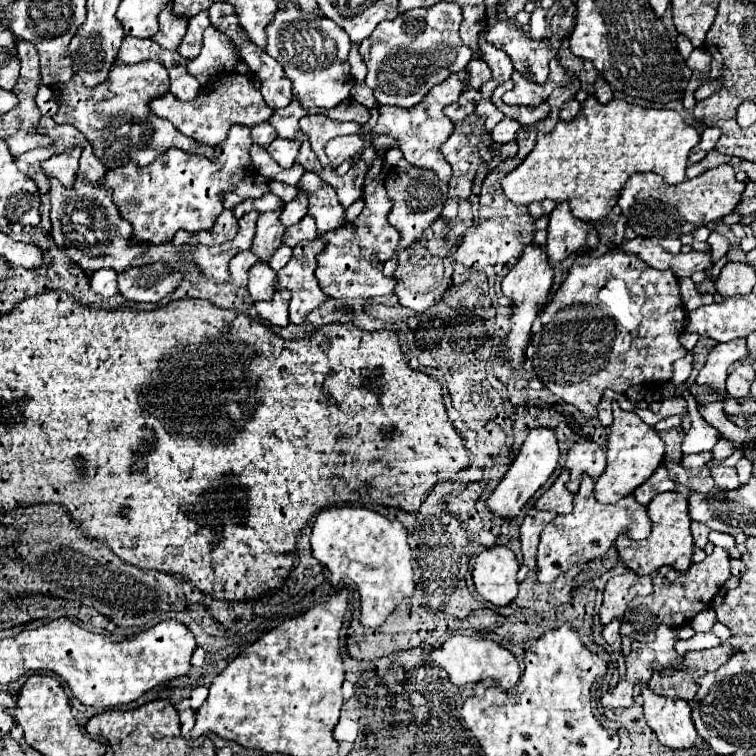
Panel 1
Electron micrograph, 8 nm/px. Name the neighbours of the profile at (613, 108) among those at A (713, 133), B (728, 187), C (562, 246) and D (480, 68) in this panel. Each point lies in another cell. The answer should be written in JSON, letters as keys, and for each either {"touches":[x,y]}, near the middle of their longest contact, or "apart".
{"A":{"touches":[693,148]},"B":{"touches":[646,172]},"C":{"touches":[574,215]},"D":"apart"}

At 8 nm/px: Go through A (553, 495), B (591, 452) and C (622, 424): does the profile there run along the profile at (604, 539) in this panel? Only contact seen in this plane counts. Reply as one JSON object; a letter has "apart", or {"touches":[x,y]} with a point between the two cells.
{"A":{"touches":[572,507]},"B":{"touches":[581,478]},"C":{"touches":[603,502]}}

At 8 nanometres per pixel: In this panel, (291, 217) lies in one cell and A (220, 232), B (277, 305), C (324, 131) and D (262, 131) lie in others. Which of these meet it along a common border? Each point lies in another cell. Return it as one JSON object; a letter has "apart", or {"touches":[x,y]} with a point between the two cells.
{"A":"apart","B":"apart","C":"apart","D":"apart"}

